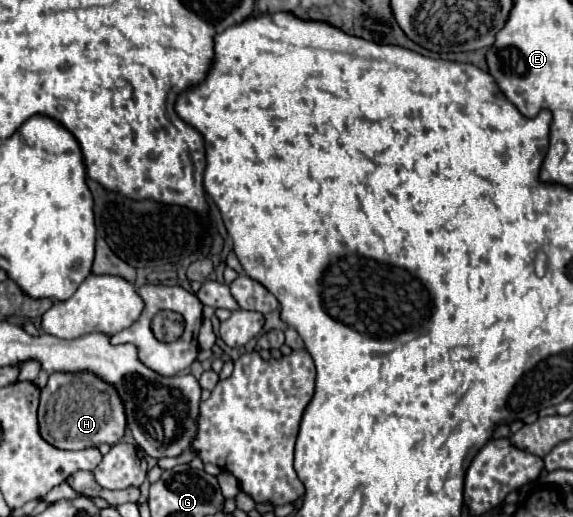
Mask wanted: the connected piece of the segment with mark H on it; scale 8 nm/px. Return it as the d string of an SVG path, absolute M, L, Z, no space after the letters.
M90 372L50 374L46 392L48 392L48 404L40 406L38 422L40 422L40 436L48 444L60 450L84 450L100 444L112 446L124 436L126 416L122 400L118 398L116 390L110 384L102 382L94 374Z

